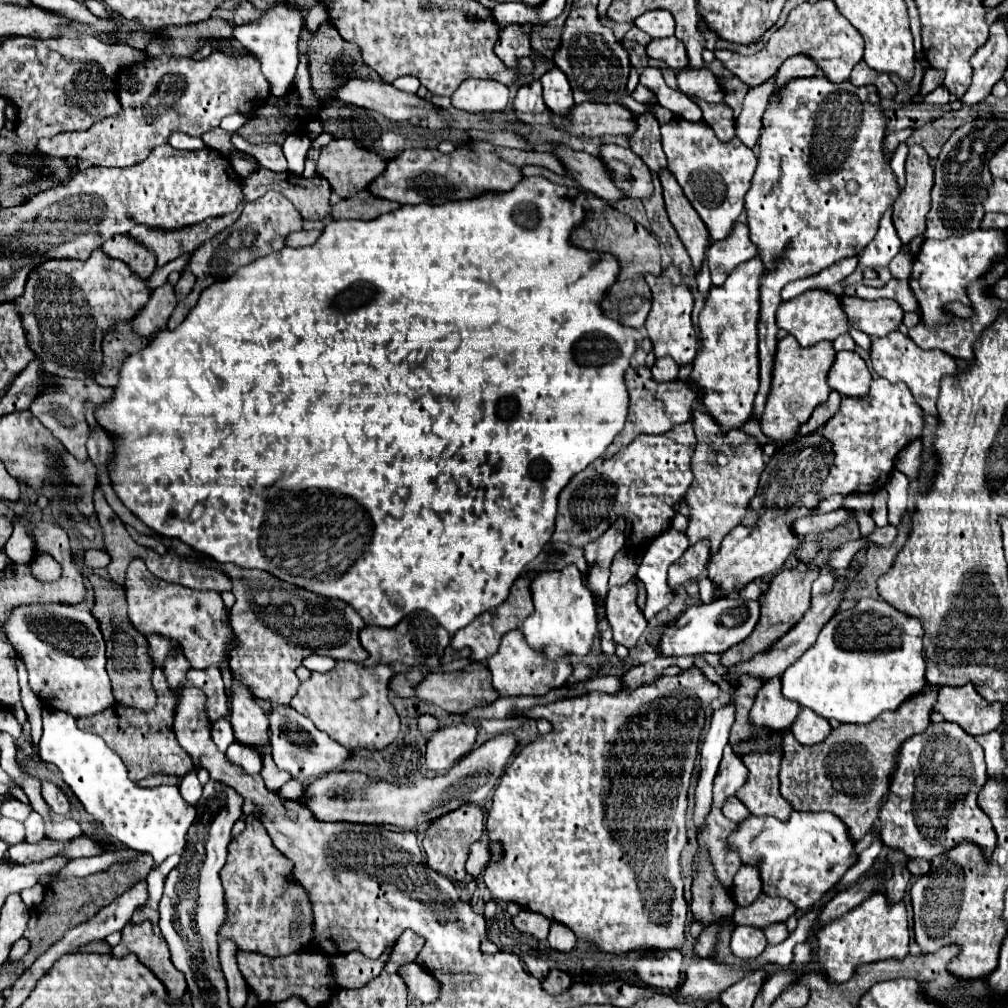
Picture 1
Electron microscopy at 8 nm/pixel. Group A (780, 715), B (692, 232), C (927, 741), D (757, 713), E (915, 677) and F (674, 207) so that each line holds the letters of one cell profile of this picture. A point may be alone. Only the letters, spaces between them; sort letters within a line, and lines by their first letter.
A D
B F
C
E

